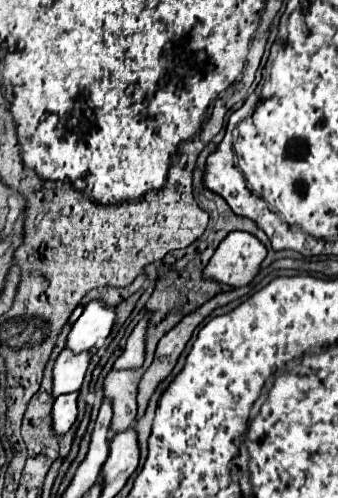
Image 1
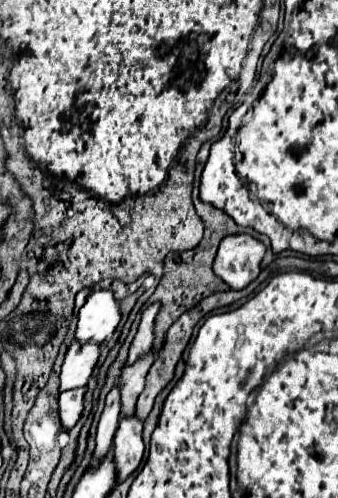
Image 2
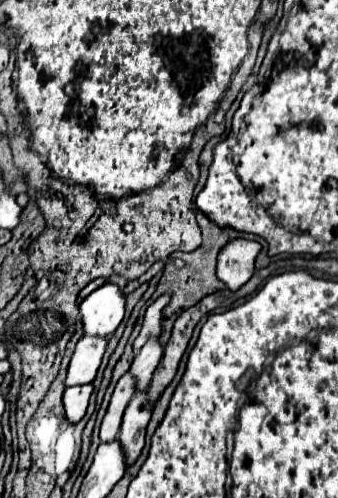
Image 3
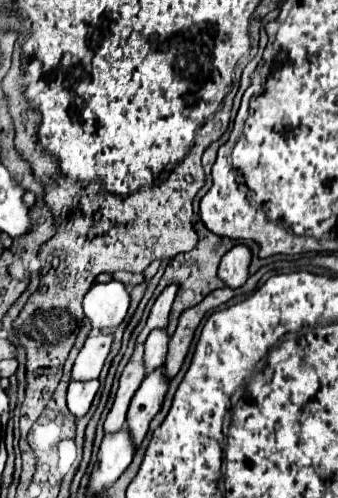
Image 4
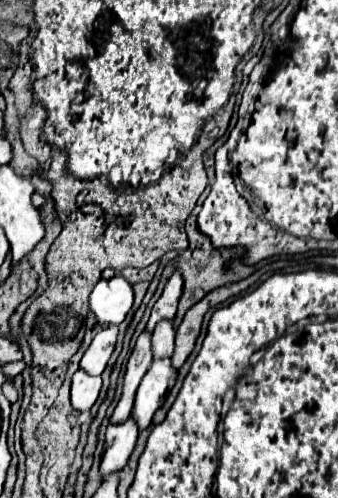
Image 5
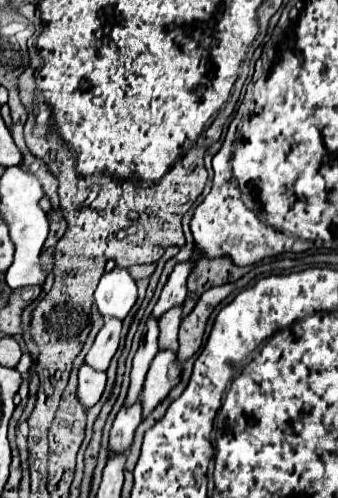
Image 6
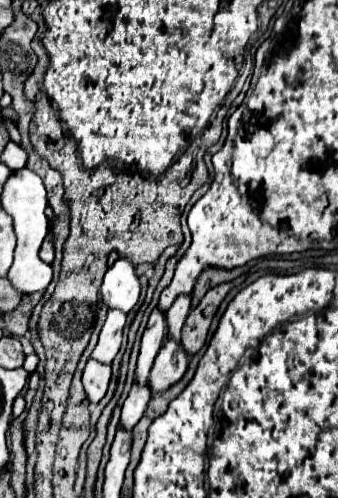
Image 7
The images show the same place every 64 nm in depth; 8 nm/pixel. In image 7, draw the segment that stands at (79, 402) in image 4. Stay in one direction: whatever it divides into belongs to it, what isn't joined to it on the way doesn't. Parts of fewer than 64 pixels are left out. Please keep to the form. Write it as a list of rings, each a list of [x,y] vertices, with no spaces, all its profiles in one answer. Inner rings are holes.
[[[88,360],[82,372],[82,384],[90,404],[98,404],[104,398],[108,382],[110,382],[110,366],[104,366],[96,360]]]

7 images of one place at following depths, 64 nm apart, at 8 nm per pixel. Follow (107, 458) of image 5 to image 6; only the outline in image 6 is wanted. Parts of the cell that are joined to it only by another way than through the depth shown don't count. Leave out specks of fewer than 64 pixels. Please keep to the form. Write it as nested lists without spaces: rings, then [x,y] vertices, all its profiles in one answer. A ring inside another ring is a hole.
[[[134,404],[132,408],[120,410],[112,428],[110,428],[110,440],[108,440],[108,460],[116,454],[116,452],[128,452],[134,440],[134,432],[138,428],[138,424],[142,422],[142,408],[140,404]]]

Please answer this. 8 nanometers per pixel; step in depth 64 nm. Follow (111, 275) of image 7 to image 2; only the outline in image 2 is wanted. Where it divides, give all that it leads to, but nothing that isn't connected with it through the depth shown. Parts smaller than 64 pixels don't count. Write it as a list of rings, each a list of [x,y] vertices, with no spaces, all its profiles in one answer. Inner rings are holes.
[[[98,290],[86,298],[82,314],[78,316],[78,326],[74,340],[80,344],[100,344],[116,330],[120,322],[120,308],[112,292]]]

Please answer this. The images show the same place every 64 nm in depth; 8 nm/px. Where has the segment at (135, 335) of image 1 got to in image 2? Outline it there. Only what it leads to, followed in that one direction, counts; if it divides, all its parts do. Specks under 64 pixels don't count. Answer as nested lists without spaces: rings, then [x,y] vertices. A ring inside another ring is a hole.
[[[152,304],[144,310],[142,314],[142,320],[140,320],[140,326],[138,326],[138,332],[130,344],[130,350],[128,350],[128,358],[126,358],[126,364],[134,364],[138,360],[138,356],[142,356],[144,352],[150,352],[152,348],[152,326],[154,326],[154,318],[156,318],[156,312],[158,312],[160,304]]]

